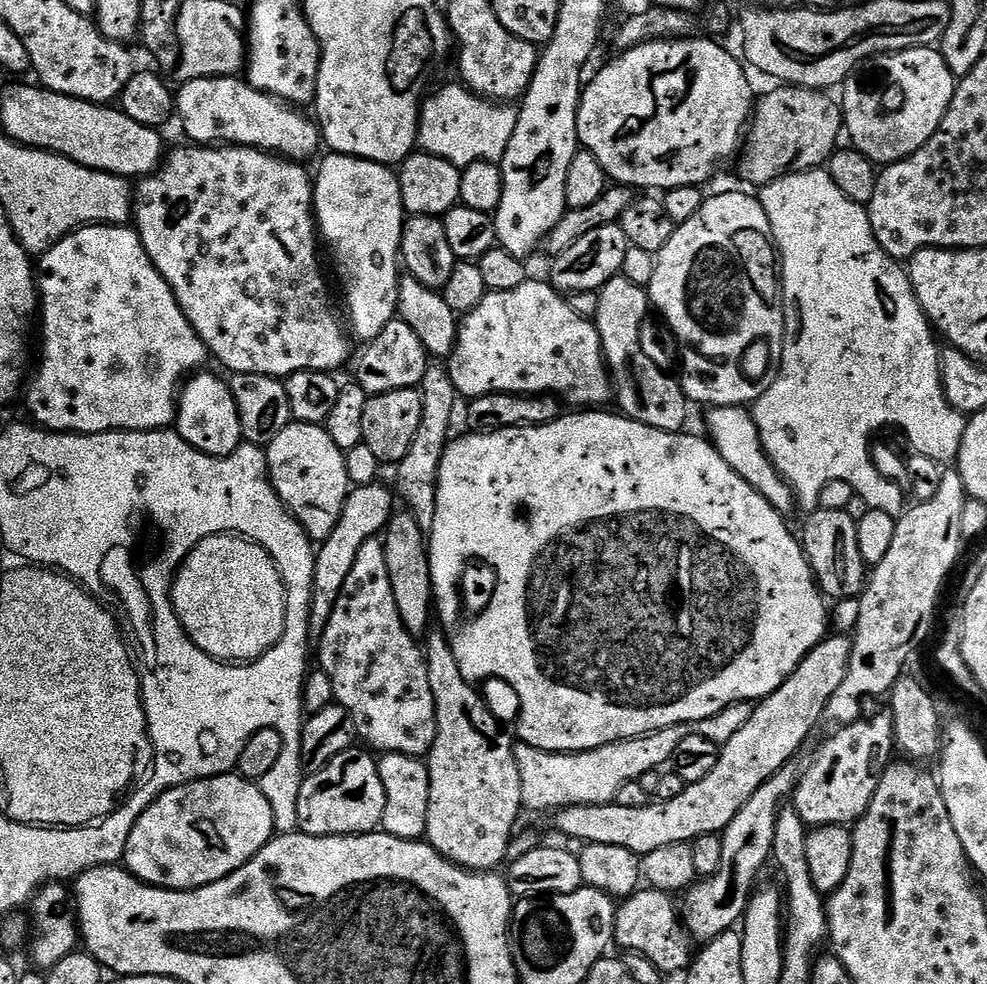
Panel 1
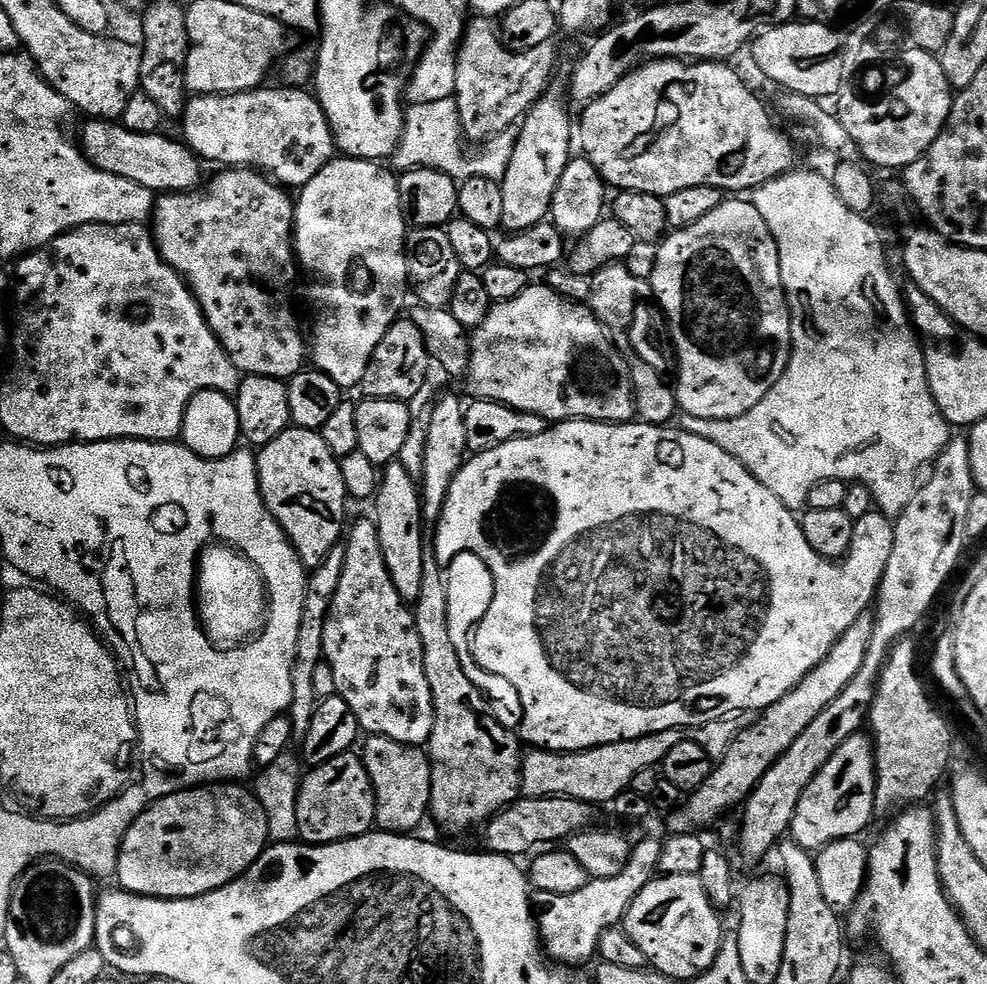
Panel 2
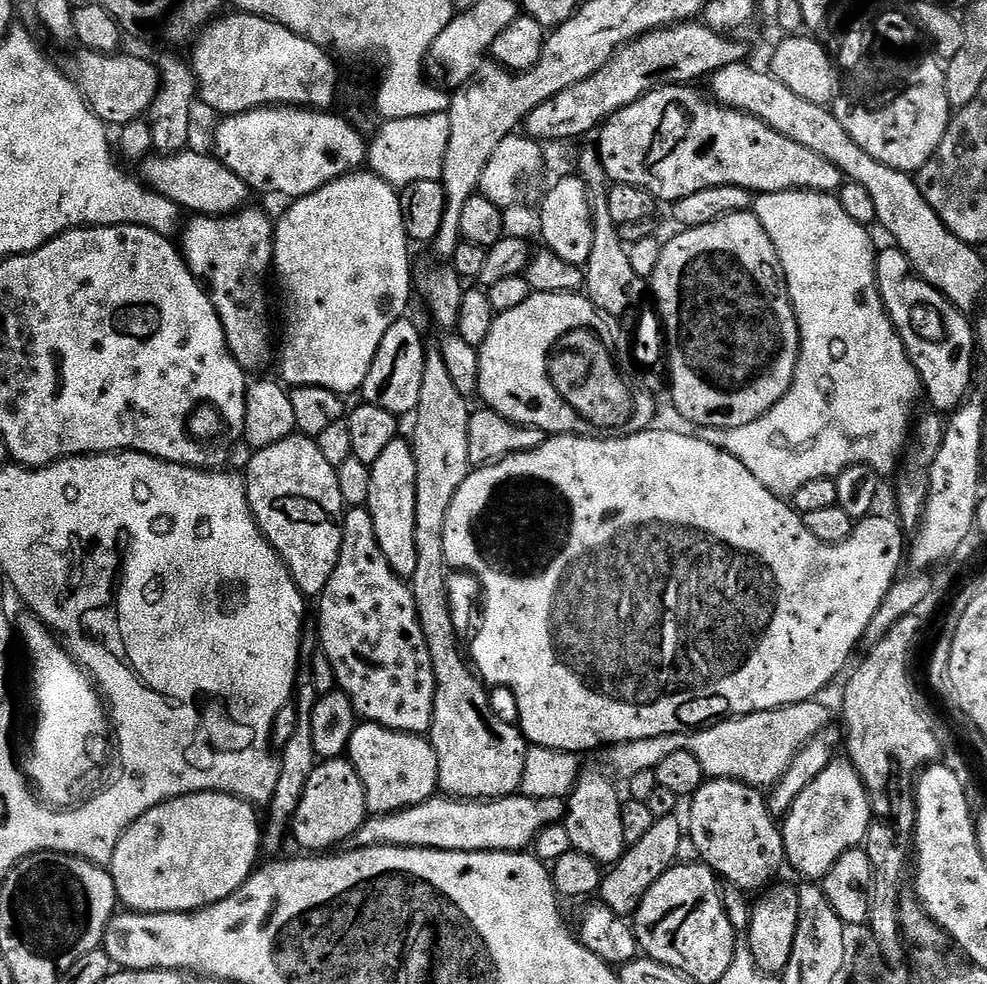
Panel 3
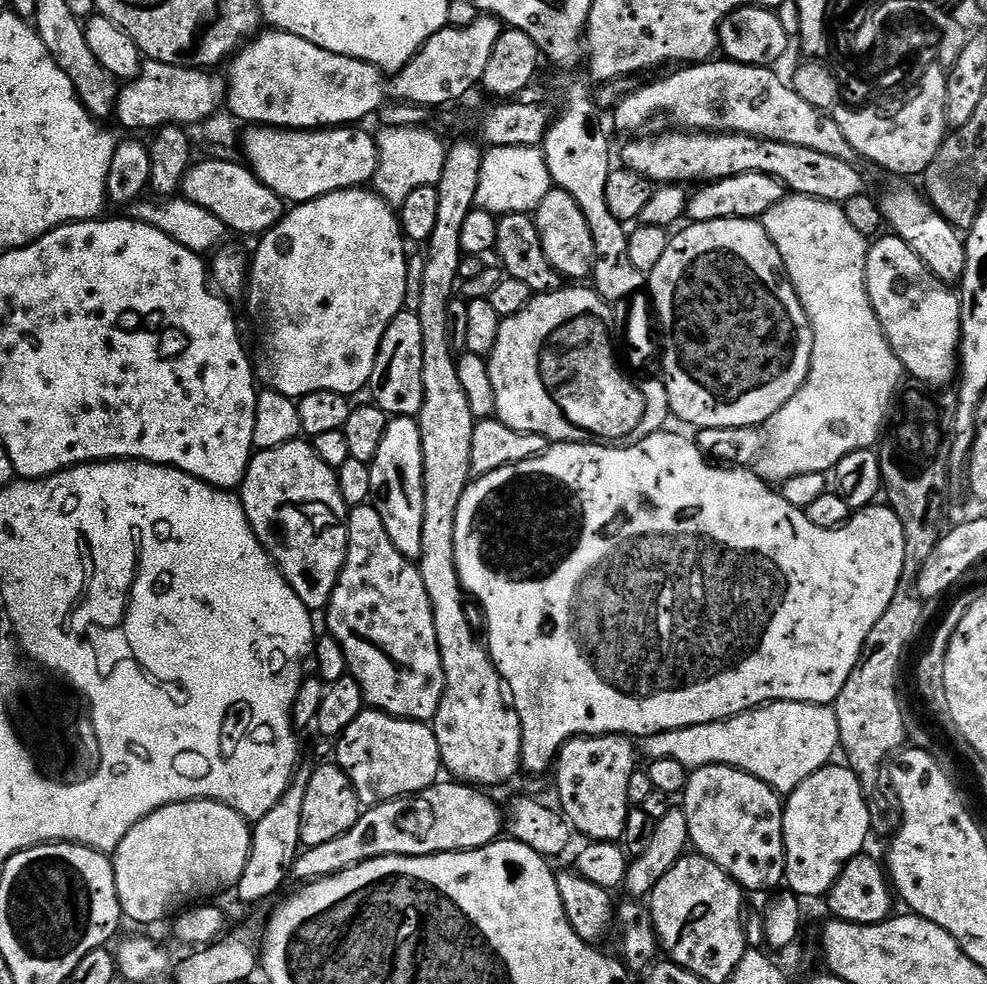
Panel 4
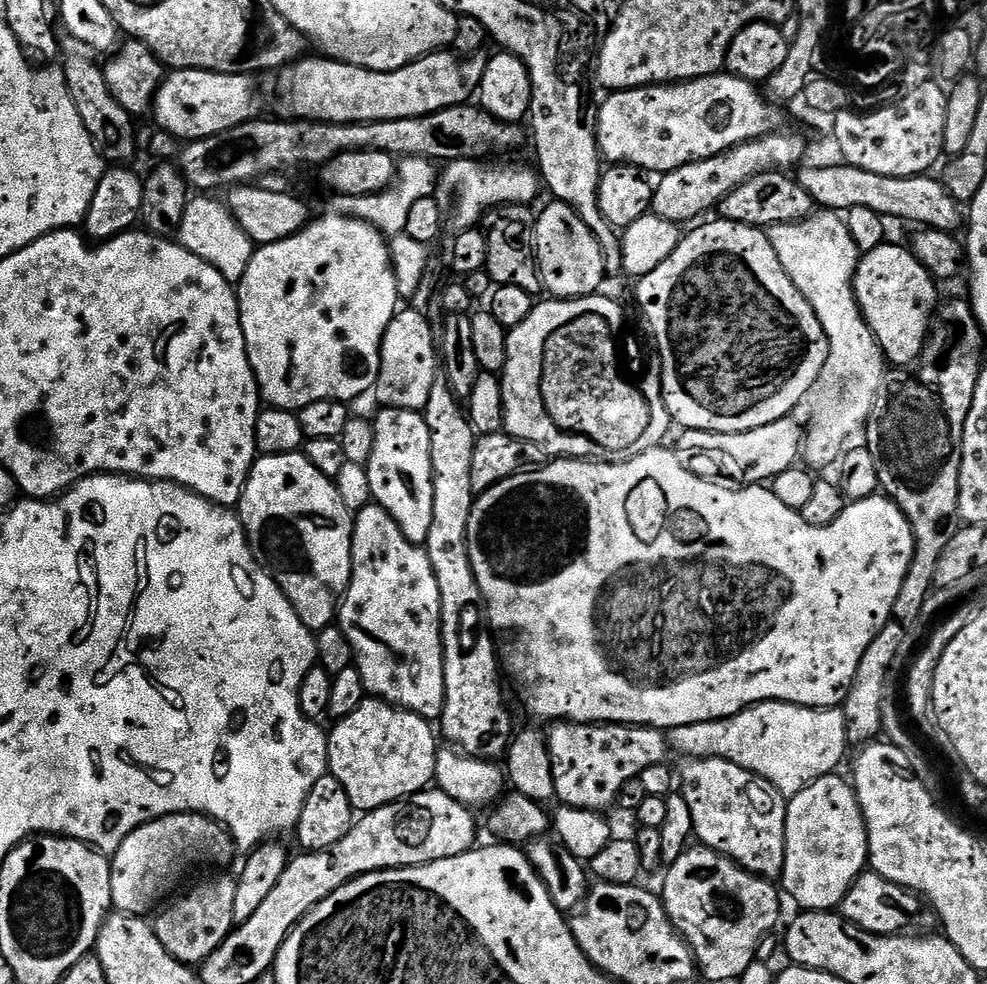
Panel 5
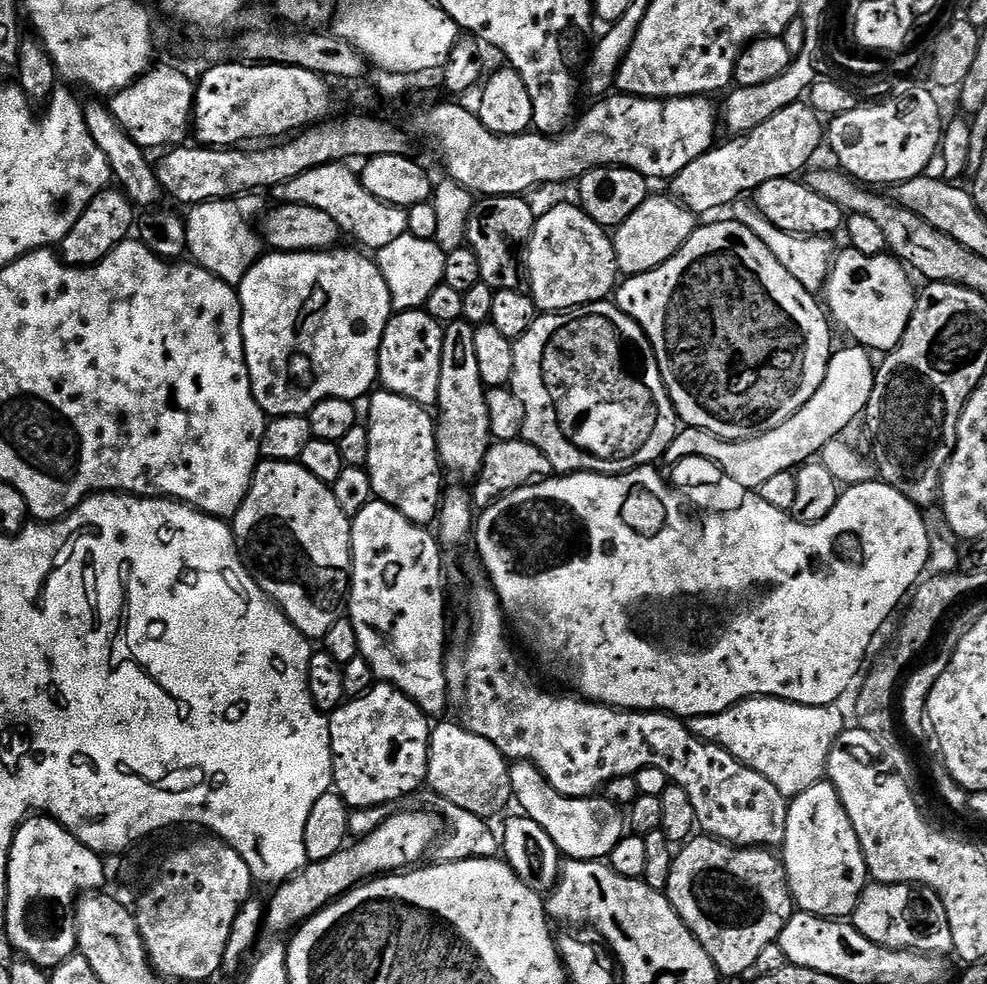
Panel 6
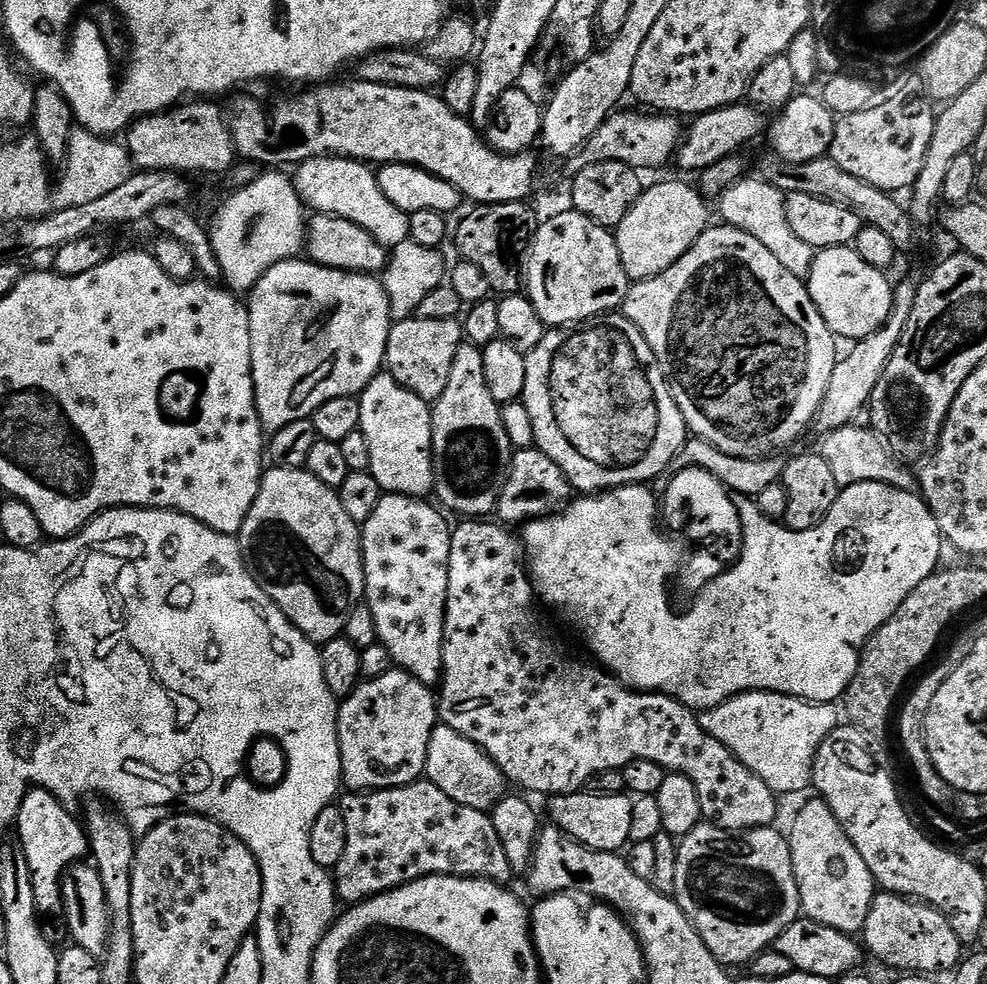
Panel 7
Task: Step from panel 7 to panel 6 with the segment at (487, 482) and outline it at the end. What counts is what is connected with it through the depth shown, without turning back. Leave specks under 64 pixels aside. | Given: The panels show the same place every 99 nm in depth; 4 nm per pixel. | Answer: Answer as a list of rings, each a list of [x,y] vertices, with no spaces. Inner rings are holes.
[[[461,318],[449,323],[442,338],[442,378],[438,382],[436,404],[441,408],[436,424],[436,452],[441,465],[457,476],[457,481],[472,482],[479,476],[488,447],[493,444],[490,410],[486,410],[486,389],[478,374],[474,347],[476,328]]]

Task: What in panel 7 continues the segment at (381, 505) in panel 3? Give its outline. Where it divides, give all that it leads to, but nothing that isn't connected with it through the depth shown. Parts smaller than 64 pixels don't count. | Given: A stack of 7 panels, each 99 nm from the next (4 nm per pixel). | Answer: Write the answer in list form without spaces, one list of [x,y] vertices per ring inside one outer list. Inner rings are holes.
[[[387,374],[374,377],[374,379],[365,386],[364,391],[360,393],[358,399],[360,402],[360,432],[366,434],[366,446],[370,446],[370,471],[372,477],[378,482],[380,489],[393,496],[427,497],[429,493],[432,492],[432,410],[429,401],[418,398],[418,394],[406,390],[396,379]]]

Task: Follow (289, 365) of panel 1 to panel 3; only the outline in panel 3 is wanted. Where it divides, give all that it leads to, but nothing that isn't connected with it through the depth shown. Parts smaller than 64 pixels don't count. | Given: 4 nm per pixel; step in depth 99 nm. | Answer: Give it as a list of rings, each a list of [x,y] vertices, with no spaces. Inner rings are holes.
[[[245,206],[231,216],[198,216],[193,215],[192,220],[183,225],[182,255],[188,269],[195,274],[196,279],[206,285],[212,297],[212,304],[216,307],[218,318],[224,327],[226,342],[232,352],[232,357],[237,360],[241,368],[264,368],[268,363],[273,363],[274,348],[272,352],[272,320],[268,317],[268,292],[264,289],[264,279],[268,272],[273,271],[272,255],[274,254],[274,238],[276,230],[273,217],[268,217],[260,208]]]

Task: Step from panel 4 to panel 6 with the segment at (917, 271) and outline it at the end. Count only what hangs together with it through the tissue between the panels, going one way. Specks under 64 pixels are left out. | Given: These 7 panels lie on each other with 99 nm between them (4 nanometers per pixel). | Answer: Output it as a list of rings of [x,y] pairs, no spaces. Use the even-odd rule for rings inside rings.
[[[851,246],[845,247],[845,252],[835,257],[828,283],[822,292],[822,300],[826,311],[834,321],[835,327],[840,328],[848,336],[853,336],[855,343],[861,348],[871,350],[873,353],[887,354],[898,346],[902,334],[906,334],[906,326],[912,317],[916,305],[917,289],[912,289],[913,277],[909,269],[901,264],[895,256],[885,254],[882,256],[867,256],[856,252]]]

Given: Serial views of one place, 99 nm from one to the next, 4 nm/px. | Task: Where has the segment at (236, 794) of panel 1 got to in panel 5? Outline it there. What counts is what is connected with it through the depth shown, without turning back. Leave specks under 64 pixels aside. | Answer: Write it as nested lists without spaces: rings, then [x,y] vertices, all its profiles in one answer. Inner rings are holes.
[[[179,812],[146,822],[142,826],[138,826],[138,830],[134,830],[134,834],[130,834],[126,838],[126,842],[122,842],[122,846],[118,846],[116,852],[111,853],[112,908],[118,912],[126,912],[130,916],[144,916],[151,908],[159,909],[177,891],[177,889],[175,890],[176,883],[195,864],[228,864],[232,860],[232,852],[234,853],[234,845],[228,829],[217,820],[204,816],[200,812]]]

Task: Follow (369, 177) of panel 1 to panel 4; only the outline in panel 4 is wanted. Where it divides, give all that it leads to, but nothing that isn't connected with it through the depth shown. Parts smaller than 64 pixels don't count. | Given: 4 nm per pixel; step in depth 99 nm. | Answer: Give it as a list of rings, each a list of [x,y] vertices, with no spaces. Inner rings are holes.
[[[367,187],[347,188],[341,192],[331,192],[330,194],[326,194],[317,200],[311,200],[305,204],[297,204],[289,207],[287,211],[285,211],[282,219],[280,219],[280,221],[278,221],[271,230],[263,233],[263,235],[259,237],[258,243],[260,243],[260,245],[256,248],[256,257],[253,255],[250,260],[250,279],[246,284],[246,301],[248,300],[248,308],[254,315],[256,315],[256,324],[260,327],[260,364],[258,360],[259,379],[263,381],[263,383],[265,380],[265,382],[268,383],[265,385],[271,386],[275,389],[275,391],[283,394],[283,396],[291,396],[293,398],[299,398],[301,396],[305,396],[306,394],[310,394],[311,392],[321,392],[322,390],[330,390],[331,392],[337,392],[338,394],[352,398],[355,397],[355,392],[360,392],[363,388],[365,391],[365,389],[369,387],[372,378],[372,371],[374,370],[374,362],[378,358],[378,346],[382,342],[382,338],[386,334],[386,330],[390,326],[390,322],[394,322],[394,318],[397,314],[399,314],[399,312],[405,311],[406,304],[404,304],[404,299],[408,296],[408,256],[404,253],[406,237],[403,228],[400,227],[400,217],[394,211],[393,205],[389,204],[383,196],[377,194],[375,191],[369,190]]]

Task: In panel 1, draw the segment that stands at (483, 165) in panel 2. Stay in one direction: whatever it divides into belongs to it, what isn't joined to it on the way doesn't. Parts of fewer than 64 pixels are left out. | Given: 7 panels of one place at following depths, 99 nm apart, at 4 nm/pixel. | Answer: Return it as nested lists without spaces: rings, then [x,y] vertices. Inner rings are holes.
[[[455,83],[438,89],[432,97],[429,95],[423,101],[419,147],[430,154],[446,158],[461,170],[479,160],[503,160],[506,146],[510,146],[510,138],[514,138],[514,130],[518,127],[519,107],[512,102],[486,100],[463,83]]]

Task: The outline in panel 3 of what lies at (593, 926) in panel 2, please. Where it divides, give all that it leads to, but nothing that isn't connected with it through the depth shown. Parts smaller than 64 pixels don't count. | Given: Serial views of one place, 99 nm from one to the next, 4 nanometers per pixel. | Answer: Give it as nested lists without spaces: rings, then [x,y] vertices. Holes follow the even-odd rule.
[[[667,816],[661,820],[654,822],[654,826],[650,826],[650,831],[634,845],[631,845],[625,851],[624,857],[617,862],[611,869],[612,872],[603,877],[600,881],[600,890],[598,893],[603,907],[613,908],[619,916],[625,918],[631,917],[640,909],[642,898],[646,898],[646,894],[650,890],[650,886],[654,886],[654,882],[658,882],[658,878],[662,878],[662,874],[666,874],[678,861],[678,842],[686,834],[686,828],[679,824],[676,816]]]

